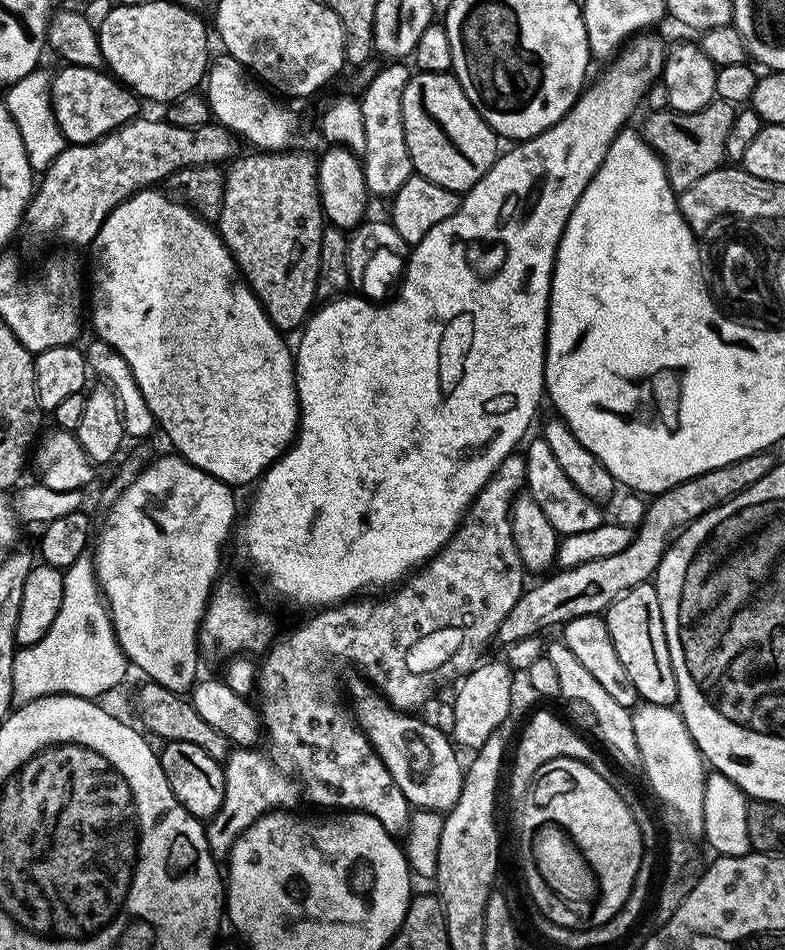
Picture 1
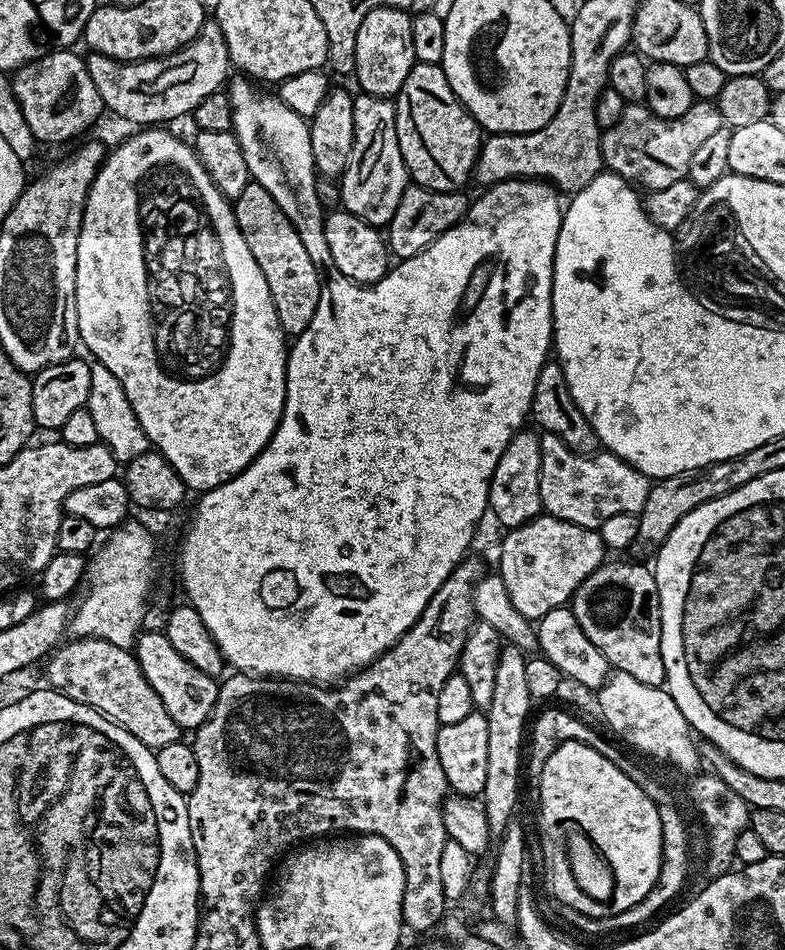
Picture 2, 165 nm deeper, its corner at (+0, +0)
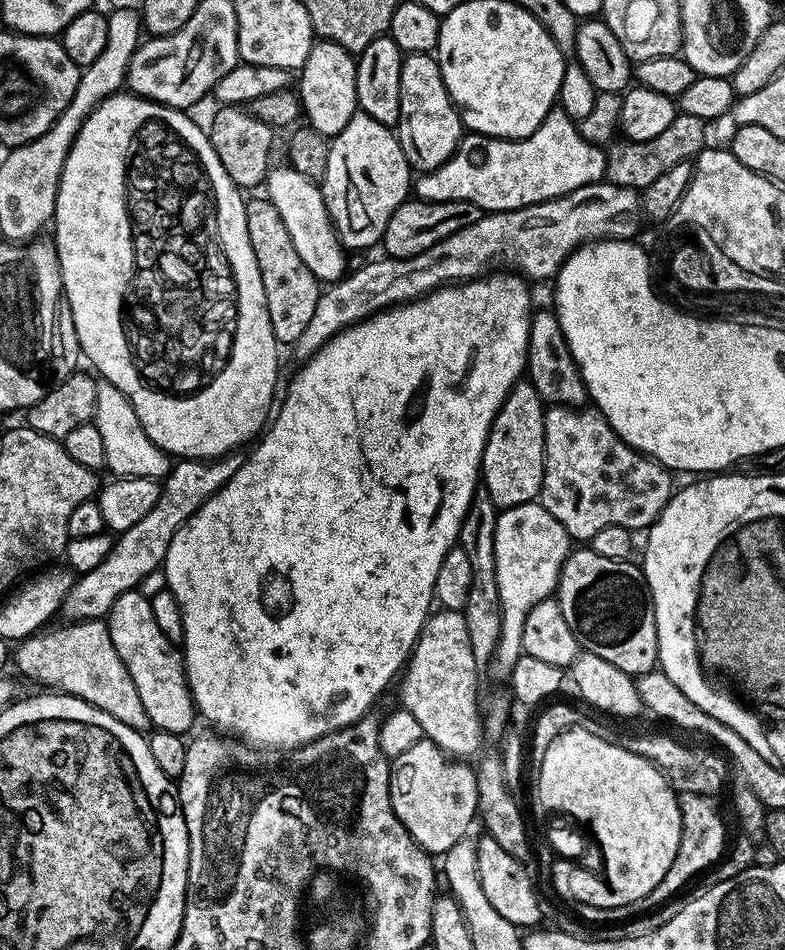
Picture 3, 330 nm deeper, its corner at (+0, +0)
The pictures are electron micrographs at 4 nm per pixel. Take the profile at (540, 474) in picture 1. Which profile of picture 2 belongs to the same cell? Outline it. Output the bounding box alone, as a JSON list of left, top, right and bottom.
[539,431,653,530]

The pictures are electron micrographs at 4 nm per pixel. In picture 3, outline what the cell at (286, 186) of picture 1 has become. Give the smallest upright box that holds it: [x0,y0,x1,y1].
[246,199,322,346]

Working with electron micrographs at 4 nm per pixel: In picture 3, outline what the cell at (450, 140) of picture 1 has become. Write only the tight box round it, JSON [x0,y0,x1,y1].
[394,52,462,173]

